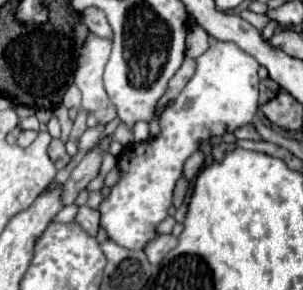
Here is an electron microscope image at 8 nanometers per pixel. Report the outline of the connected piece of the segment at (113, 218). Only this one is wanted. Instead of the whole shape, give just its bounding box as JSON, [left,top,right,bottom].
[101,39,259,249]

